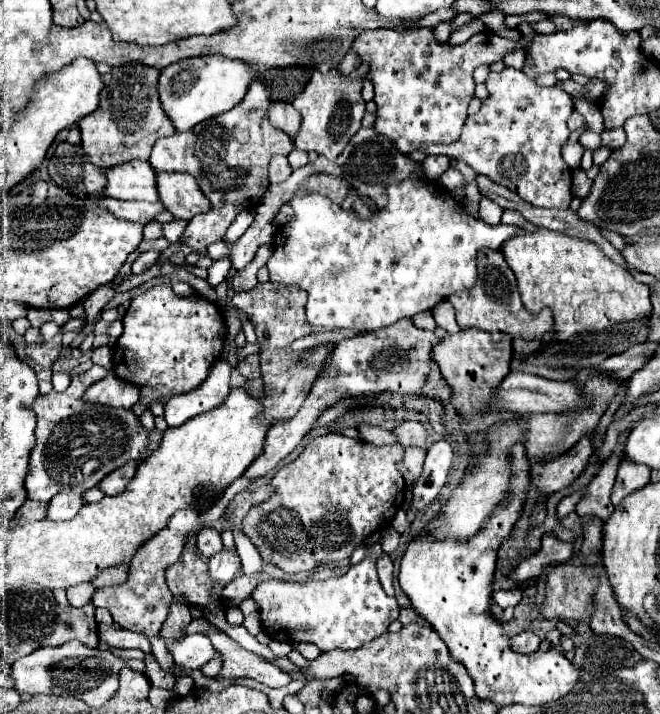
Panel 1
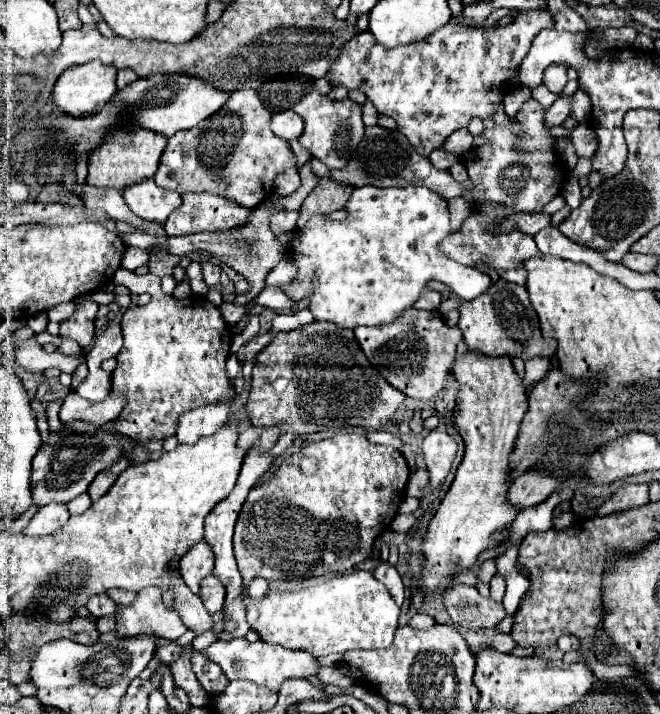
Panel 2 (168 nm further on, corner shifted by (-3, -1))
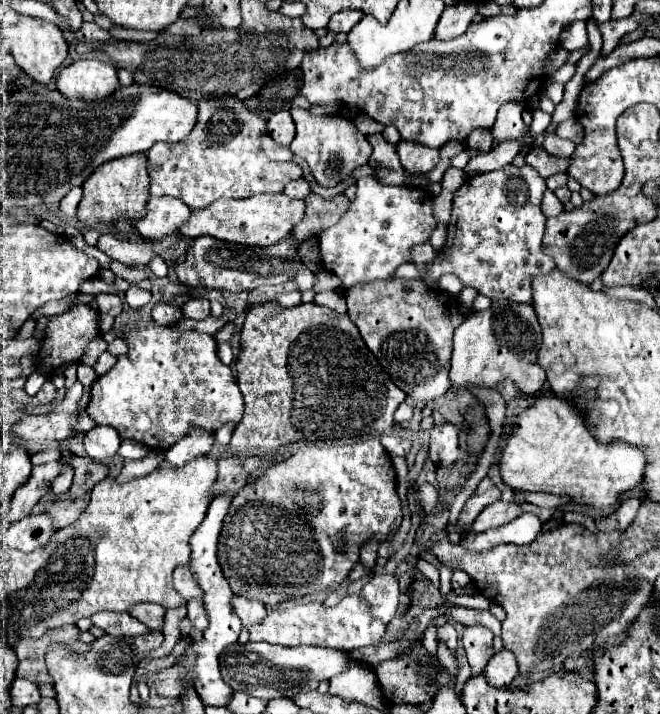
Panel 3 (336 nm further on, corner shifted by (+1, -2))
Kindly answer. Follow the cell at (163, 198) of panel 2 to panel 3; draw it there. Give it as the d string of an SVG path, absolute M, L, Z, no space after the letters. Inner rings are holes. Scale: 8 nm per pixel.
M150 197L144 217L134 221L134 229L144 239L160 239L176 233L178 227L190 217L190 207L172 197Z

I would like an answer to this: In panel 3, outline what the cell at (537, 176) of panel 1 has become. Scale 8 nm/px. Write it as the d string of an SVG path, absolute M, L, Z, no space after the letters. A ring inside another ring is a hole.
M506 165L504 169L472 175L466 179L466 183L454 193L454 207L452 217L448 223L448 239L446 245L438 251L434 251L432 263L426 265L428 279L424 279L424 285L430 287L440 279L444 273L458 275L466 287L478 289L478 293L490 297L490 299L510 299L516 303L532 303L532 279L538 273L550 273L556 265L554 259L546 253L542 253L542 235L546 217L540 211L540 203L546 191L546 179L540 177L536 169L530 169L530 165L516 167Z

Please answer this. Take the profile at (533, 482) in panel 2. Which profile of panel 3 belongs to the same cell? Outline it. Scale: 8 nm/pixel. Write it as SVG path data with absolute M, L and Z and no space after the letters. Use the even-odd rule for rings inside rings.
M500 499L494 501L494 503L490 503L490 505L476 517L476 521L472 523L474 533L482 533L482 531L488 531L488 529L492 529L492 527L500 527L500 525L516 519L518 515L524 513L522 505L524 505L522 501L510 501L510 503L506 503L506 501L500 501Z

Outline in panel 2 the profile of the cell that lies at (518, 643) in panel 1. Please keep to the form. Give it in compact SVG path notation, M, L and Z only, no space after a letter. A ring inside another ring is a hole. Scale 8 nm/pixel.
M496 634L496 636L492 638L490 646L492 646L494 650L498 650L498 652L510 652L510 650L514 648L514 642L512 642L512 638L510 638L508 634Z

